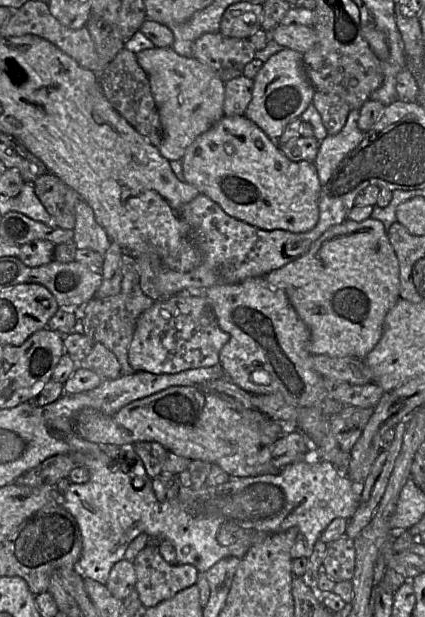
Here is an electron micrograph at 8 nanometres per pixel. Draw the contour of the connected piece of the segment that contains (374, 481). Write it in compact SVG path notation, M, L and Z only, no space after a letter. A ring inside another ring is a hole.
M407 422L398 423L393 429L395 437L388 449L383 449L374 462L368 477L362 485L357 511L349 520L345 536L354 540L371 522L385 493L388 481L398 458L406 431Z

